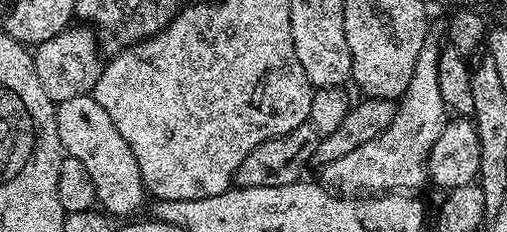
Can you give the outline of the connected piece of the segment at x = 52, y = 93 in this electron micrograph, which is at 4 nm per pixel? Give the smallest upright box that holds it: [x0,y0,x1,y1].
[32,27,104,103]

